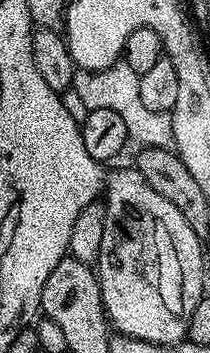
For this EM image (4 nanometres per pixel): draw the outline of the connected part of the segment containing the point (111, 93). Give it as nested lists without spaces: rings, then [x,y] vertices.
[[[115,61],[102,71],[74,70],[72,94],[77,94],[79,102],[85,106],[86,112],[95,109],[111,109],[123,117],[123,125],[127,125],[130,140],[141,147],[173,147],[173,116],[168,111],[147,109],[139,98],[139,81],[141,76],[123,61]]]

